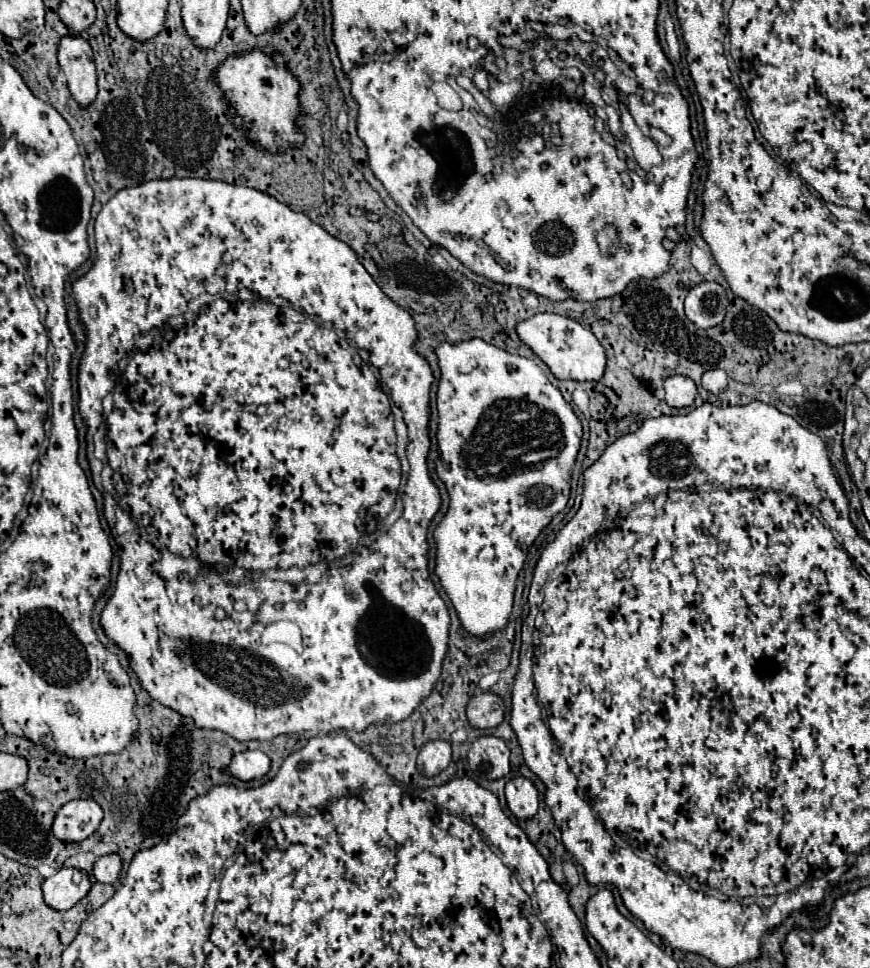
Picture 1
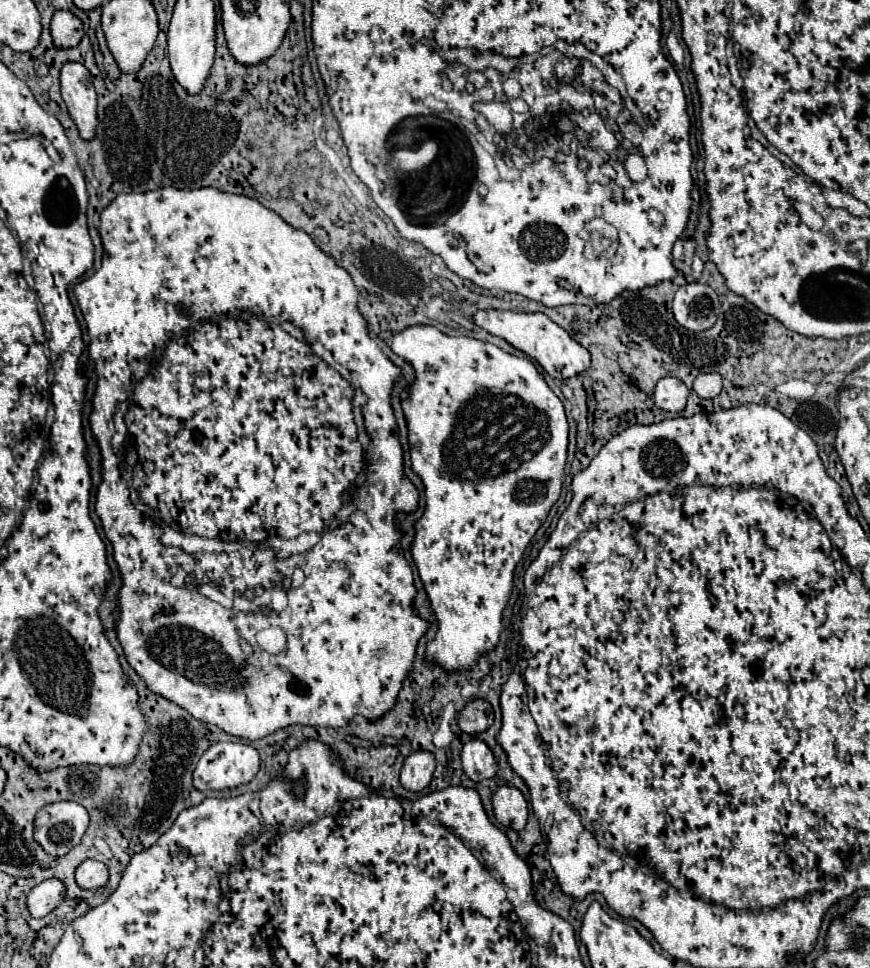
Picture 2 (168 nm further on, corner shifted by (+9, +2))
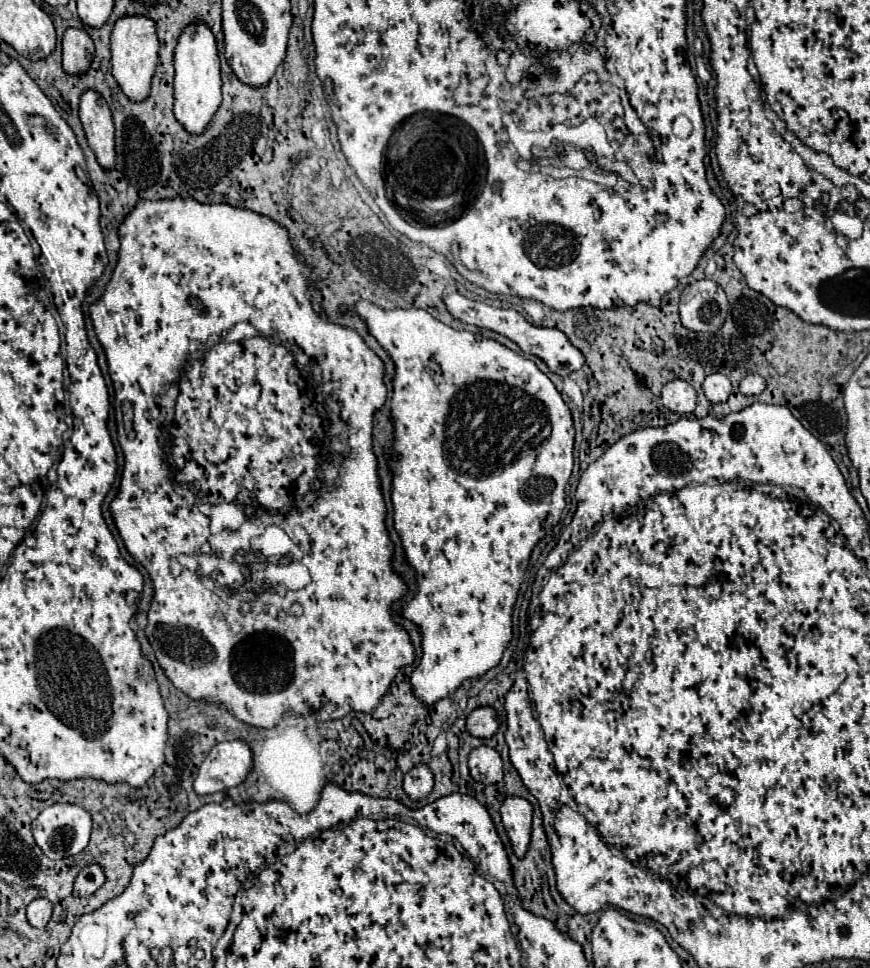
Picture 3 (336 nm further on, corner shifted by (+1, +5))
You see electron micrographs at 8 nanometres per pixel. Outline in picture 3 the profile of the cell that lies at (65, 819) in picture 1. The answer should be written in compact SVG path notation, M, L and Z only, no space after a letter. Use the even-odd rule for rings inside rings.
M53 804L33 822L33 836L47 858L61 860L89 844L91 824L91 814L83 806Z

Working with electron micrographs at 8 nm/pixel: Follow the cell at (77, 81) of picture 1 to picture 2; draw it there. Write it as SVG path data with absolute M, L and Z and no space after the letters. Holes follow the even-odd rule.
M65 63L61 69L61 95L85 141L95 137L97 127L97 95L89 71L81 63Z

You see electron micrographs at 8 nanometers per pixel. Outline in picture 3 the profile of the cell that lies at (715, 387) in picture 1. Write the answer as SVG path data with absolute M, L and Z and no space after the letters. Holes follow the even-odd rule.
M719 372L711 374L703 382L703 394L711 402L727 402L727 398L731 394L731 380L725 374L719 374Z

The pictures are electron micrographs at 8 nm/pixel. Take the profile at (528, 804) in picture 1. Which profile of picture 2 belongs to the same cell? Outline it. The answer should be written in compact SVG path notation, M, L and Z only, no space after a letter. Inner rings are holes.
M499 787L493 793L493 811L495 811L495 819L509 829L521 831L527 823L527 801L521 795L519 789L515 787Z

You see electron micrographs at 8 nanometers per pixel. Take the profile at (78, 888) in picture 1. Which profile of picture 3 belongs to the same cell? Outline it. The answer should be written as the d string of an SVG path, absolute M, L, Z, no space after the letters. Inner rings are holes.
M35 898L29 906L27 906L27 920L31 926L35 928L43 928L47 926L47 922L51 920L53 914L53 904L47 898Z

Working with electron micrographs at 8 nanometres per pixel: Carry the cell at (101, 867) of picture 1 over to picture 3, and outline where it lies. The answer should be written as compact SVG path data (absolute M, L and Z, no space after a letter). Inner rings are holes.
M91 864L91 866L85 866L77 874L73 894L75 896L89 896L89 894L97 892L103 884L105 884L105 870L99 864Z

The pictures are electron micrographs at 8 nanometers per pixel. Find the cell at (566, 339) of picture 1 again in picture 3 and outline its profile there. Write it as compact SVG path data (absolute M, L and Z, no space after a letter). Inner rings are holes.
M457 292L449 294L449 296L445 298L445 304L447 304L449 312L451 312L457 320L461 320L461 322L465 322L465 324L479 326L479 328L489 328L489 330L493 330L493 332L497 332L497 334L507 336L509 340L517 342L523 352L541 358L541 360L549 366L549 370L555 372L555 374L559 374L559 376L569 376L571 372L579 370L579 368L585 364L583 352L569 342L569 338L565 336L565 332L561 332L561 330L557 330L557 328L535 326L535 324L527 322L527 320L523 318L523 314L519 314L519 312L513 310L513 308L493 308L493 306L489 306L489 304L485 304L485 302L469 300L469 298L465 298L465 296L457 294Z

